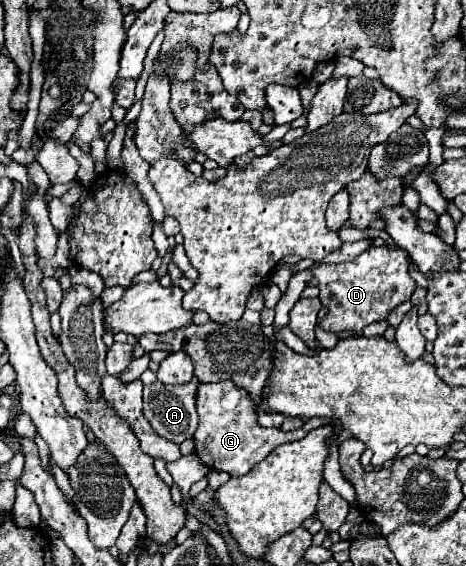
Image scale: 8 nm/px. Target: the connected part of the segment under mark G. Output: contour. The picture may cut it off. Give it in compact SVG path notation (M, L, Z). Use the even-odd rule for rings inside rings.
M232 380L216 384L200 384L196 396L196 408L198 408L198 430L194 434L196 454L208 468L228 472L230 476L242 476L250 472L280 444L302 440L310 430L332 422L328 418L312 418L306 420L302 428L292 432L284 432L280 428L264 428L258 424L258 410L256 404L252 404L252 396L248 396L244 388L236 388Z

